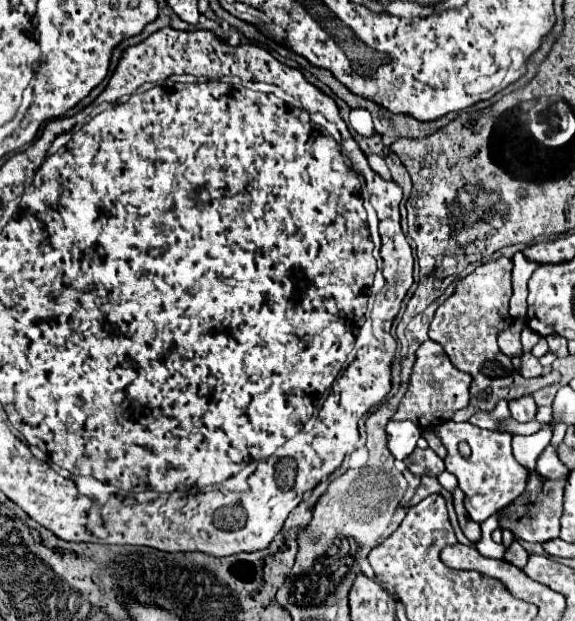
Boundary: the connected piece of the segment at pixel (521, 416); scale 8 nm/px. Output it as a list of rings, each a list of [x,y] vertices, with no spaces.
[[[531,395],[509,401],[509,409],[511,409],[511,417],[513,417],[517,423],[533,421],[533,419],[535,419],[535,413],[537,413],[537,405],[535,405],[535,401],[533,401]]]

